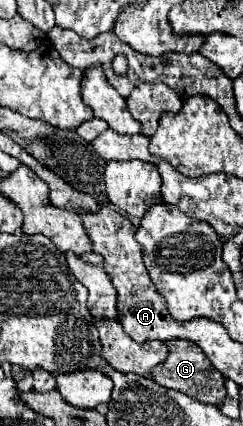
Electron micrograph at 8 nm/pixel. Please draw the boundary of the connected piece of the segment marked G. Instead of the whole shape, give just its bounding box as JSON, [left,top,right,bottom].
[149,340,225,404]

